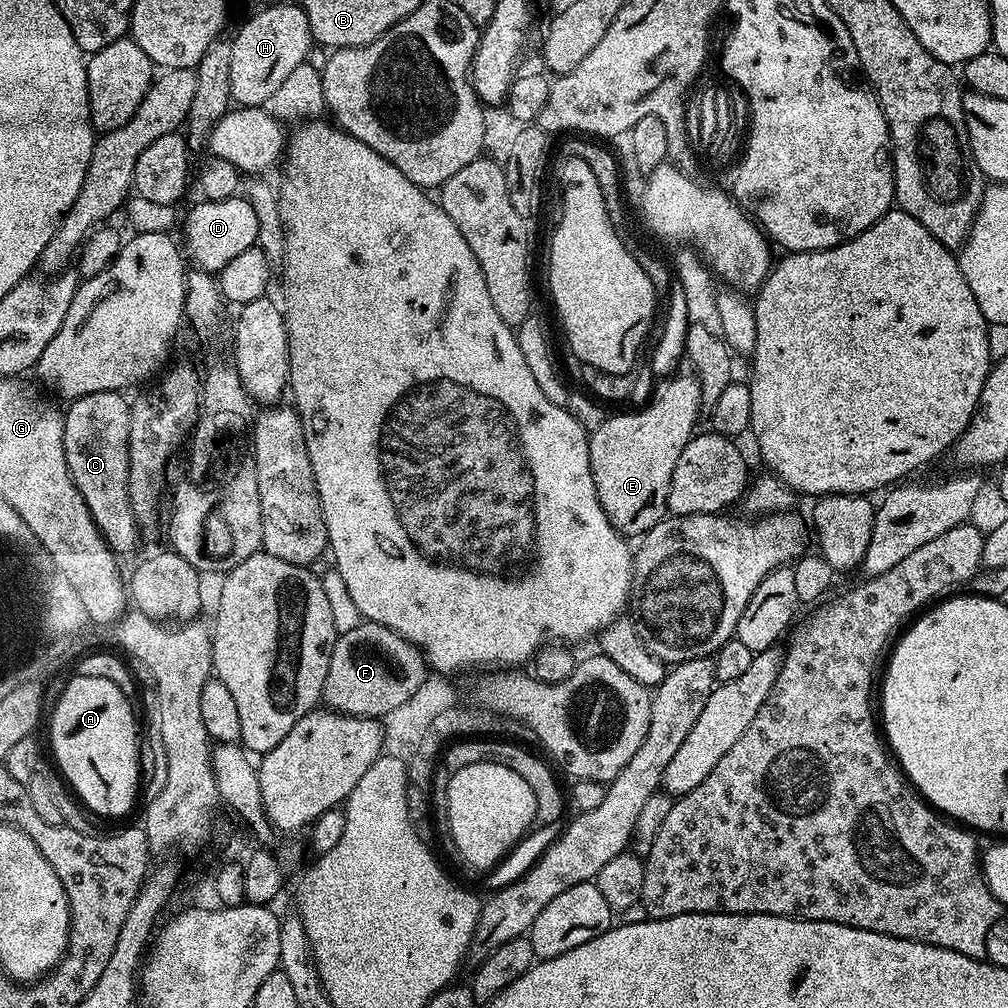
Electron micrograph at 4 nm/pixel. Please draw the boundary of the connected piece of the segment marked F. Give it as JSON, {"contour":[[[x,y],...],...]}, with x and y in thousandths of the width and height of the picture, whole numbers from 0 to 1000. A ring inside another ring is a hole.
{"contour":[[[361,615],[353,623],[334,630],[327,661],[324,662],[323,677],[320,679],[319,694],[324,701],[334,706],[376,713],[392,701],[399,700],[424,673],[424,656],[413,640],[377,618]]]}

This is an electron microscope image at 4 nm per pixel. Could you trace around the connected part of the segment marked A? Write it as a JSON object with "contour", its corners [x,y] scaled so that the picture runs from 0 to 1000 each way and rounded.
{"contour":[[[72,670],[51,703],[52,719],[48,726],[56,749],[55,761],[88,807],[123,810],[135,794],[139,782],[139,738],[135,735],[131,697],[105,673]]]}

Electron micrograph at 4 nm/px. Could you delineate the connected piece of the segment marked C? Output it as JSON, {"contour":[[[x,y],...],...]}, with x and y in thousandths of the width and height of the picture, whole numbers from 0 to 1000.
{"contour":[[[98,388],[70,398],[63,411],[63,442],[72,478],[81,490],[96,523],[108,543],[118,551],[134,546],[139,523],[128,494],[128,411],[130,402],[122,390]]]}

